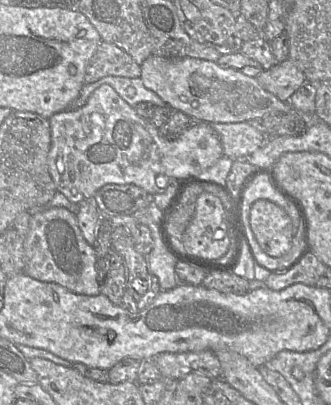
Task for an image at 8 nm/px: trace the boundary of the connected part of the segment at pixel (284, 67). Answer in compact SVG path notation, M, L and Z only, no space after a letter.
M289 58L262 71L256 79L266 91L283 102L307 82L303 72Z

